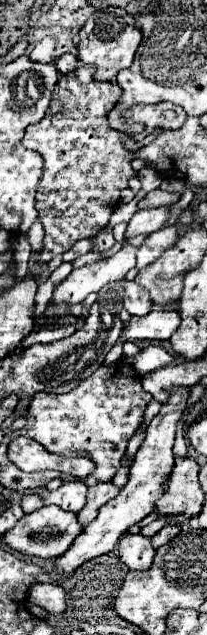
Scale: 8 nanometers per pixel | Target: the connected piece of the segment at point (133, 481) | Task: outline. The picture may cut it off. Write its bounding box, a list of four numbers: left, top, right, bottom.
[55,387,189,577]

